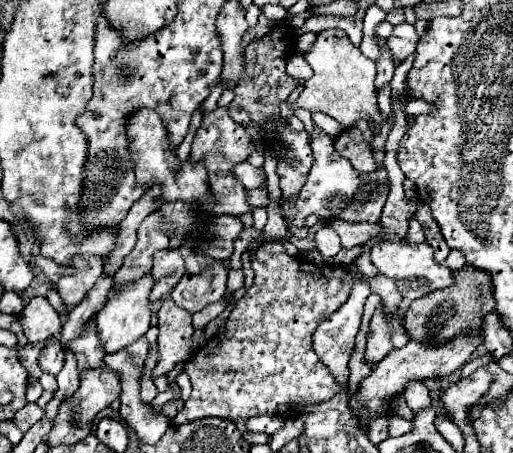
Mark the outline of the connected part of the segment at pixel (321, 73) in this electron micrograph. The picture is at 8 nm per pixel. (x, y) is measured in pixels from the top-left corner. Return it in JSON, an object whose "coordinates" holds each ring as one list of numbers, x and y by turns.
{"coordinates":[[341,29,321,31,315,45,305,53,305,59,313,69,313,77,303,83,303,91,299,99,293,103,295,109,327,113,333,119,337,119,343,127,353,127,359,119,371,121,375,131,383,127,385,119,379,113,377,91,373,85,375,61,365,57]]}

